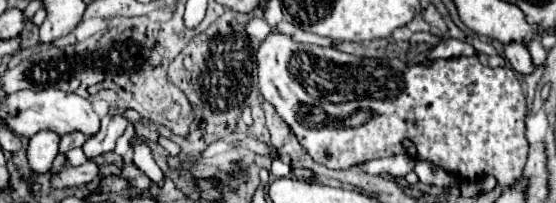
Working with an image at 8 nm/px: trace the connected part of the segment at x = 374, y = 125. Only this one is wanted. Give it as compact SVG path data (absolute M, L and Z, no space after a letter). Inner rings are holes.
M270 35L262 41L262 47L256 53L256 63L258 63L258 83L260 83L260 93L262 97L276 109L276 113L282 117L282 121L286 121L286 125L292 129L292 133L296 135L296 139L300 141L300 145L310 153L310 157L316 163L322 163L330 169L346 169L352 165L358 165L362 161L370 161L370 159L380 159L380 157L390 157L390 155L398 155L404 153L402 151L402 139L412 139L414 145L418 147L418 159L430 161L436 167L444 169L450 175L456 175L458 179L464 181L482 181L486 177L494 177L498 181L500 187L508 187L512 185L512 181L518 181L522 177L522 169L528 157L528 141L526 141L526 99L520 91L520 83L516 73L510 67L498 67L498 69L490 69L486 65L482 65L478 61L476 55L472 57L452 57L452 59L438 59L434 61L434 65L424 67L424 65L408 65L404 67L402 61L398 59L362 59L356 55L348 55L342 51L336 51L332 47L318 47L318 45L304 45L298 41L292 41L286 35ZM362 111L368 111L368 117L362 119Z

